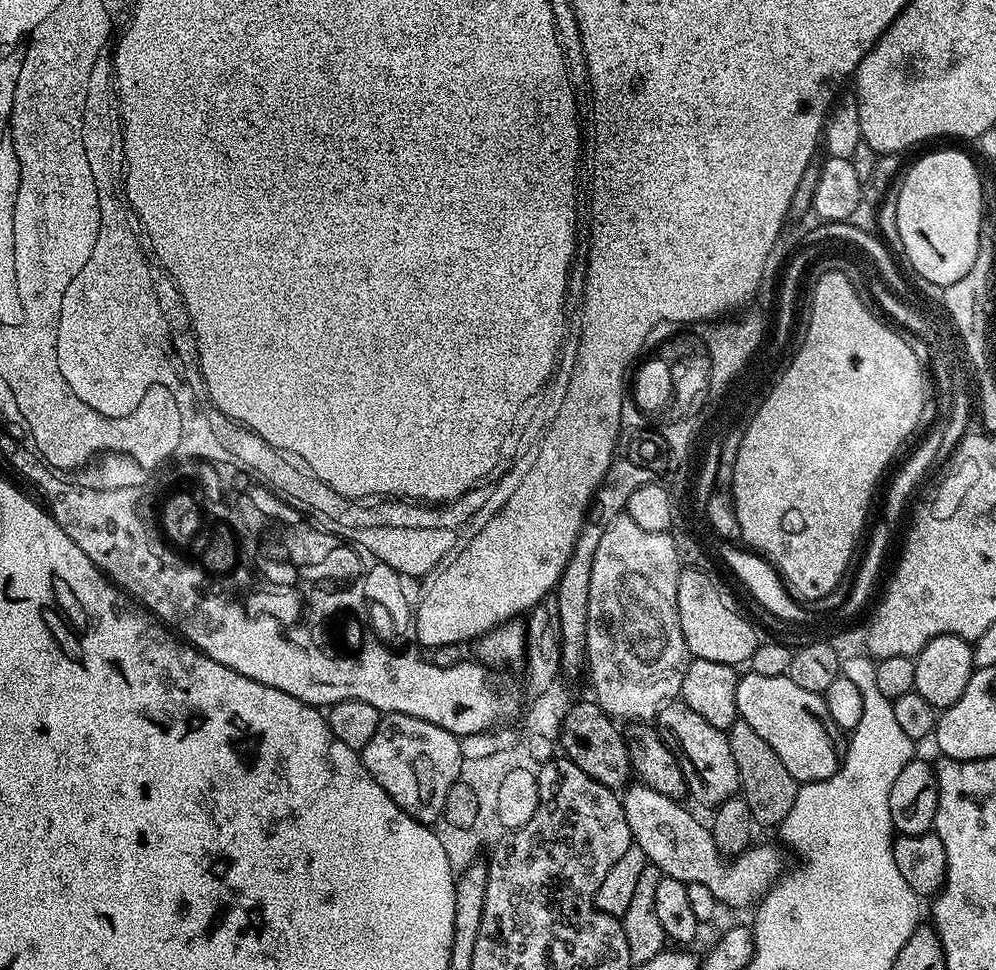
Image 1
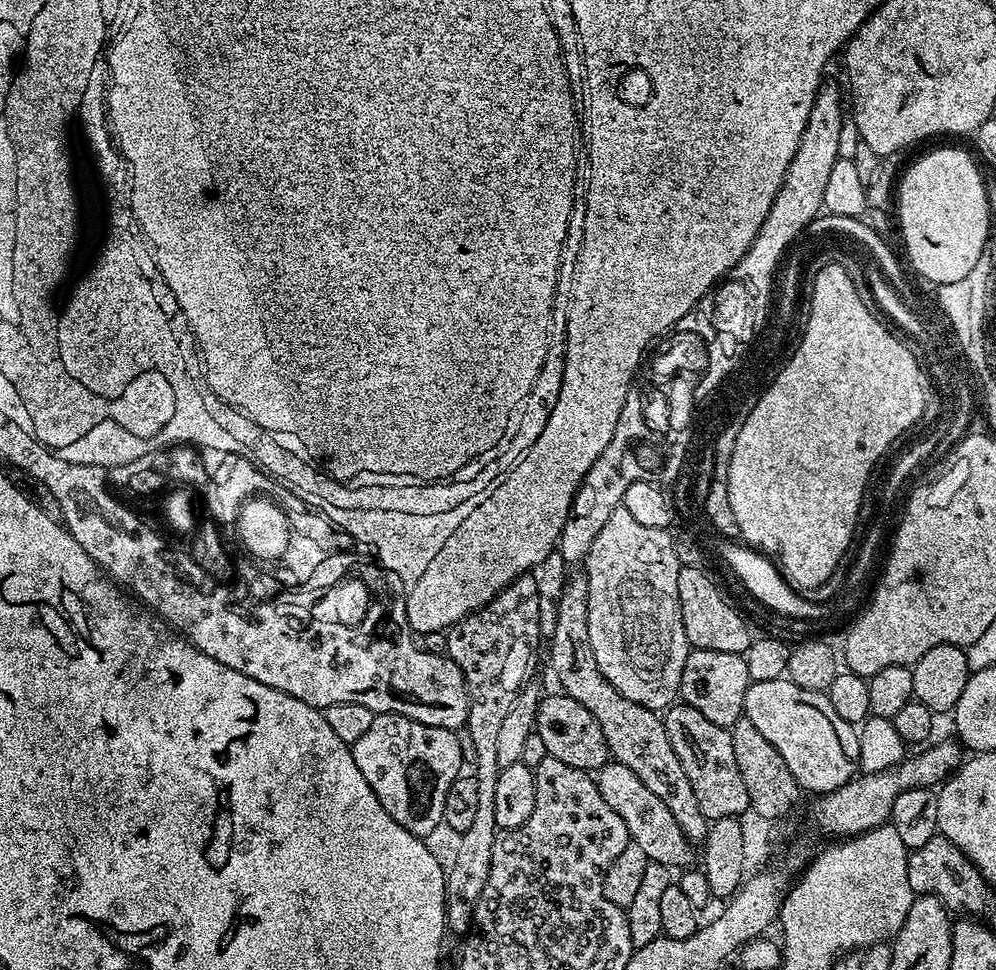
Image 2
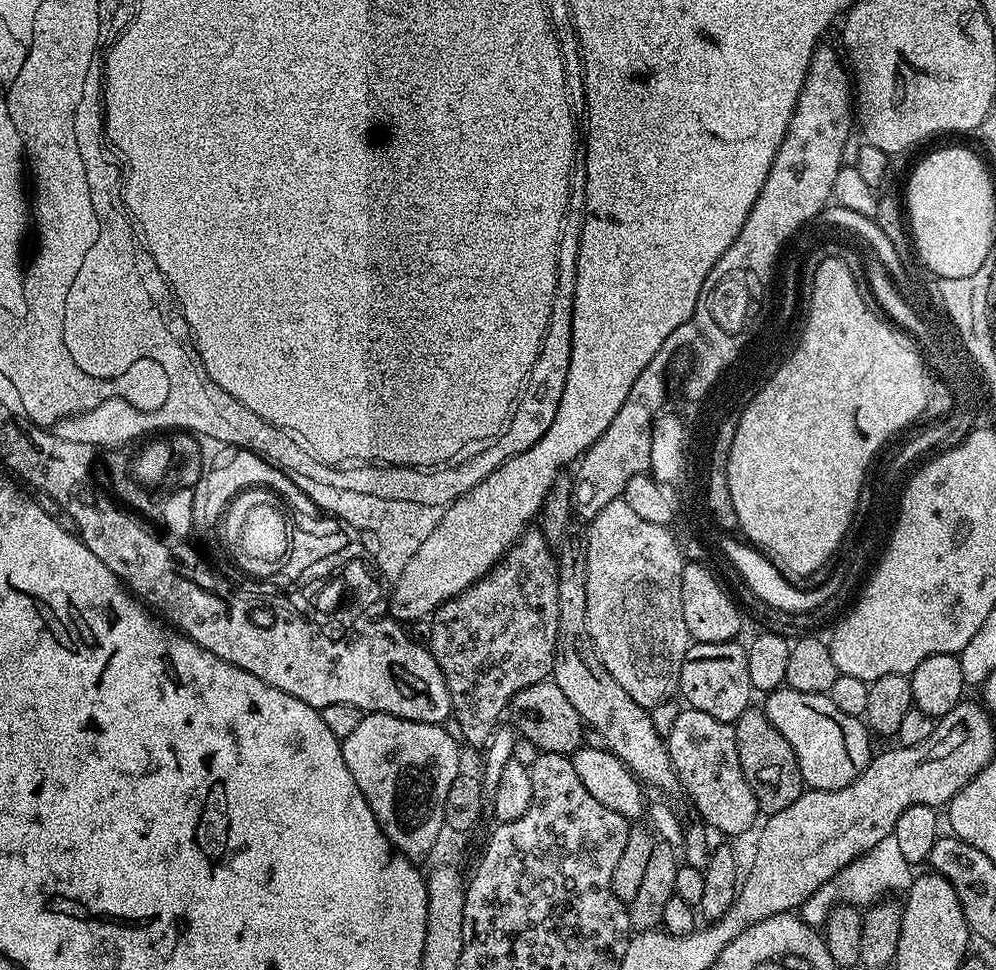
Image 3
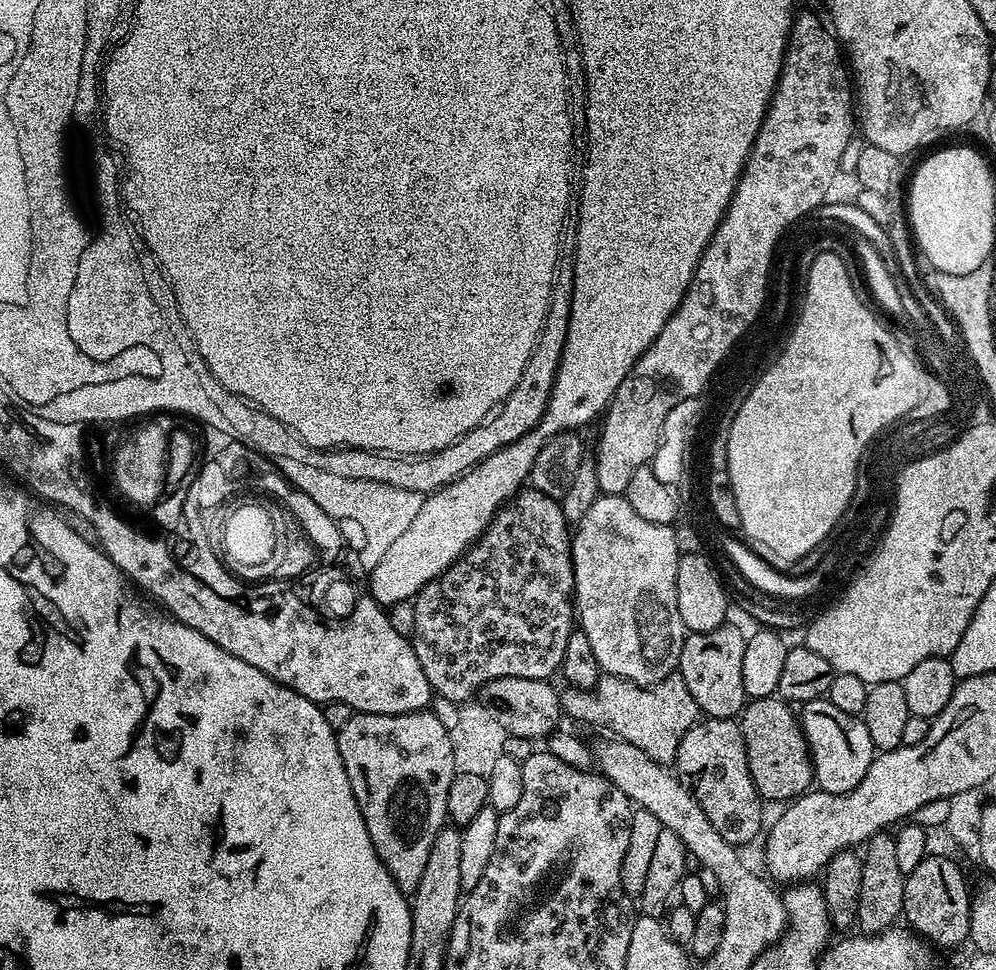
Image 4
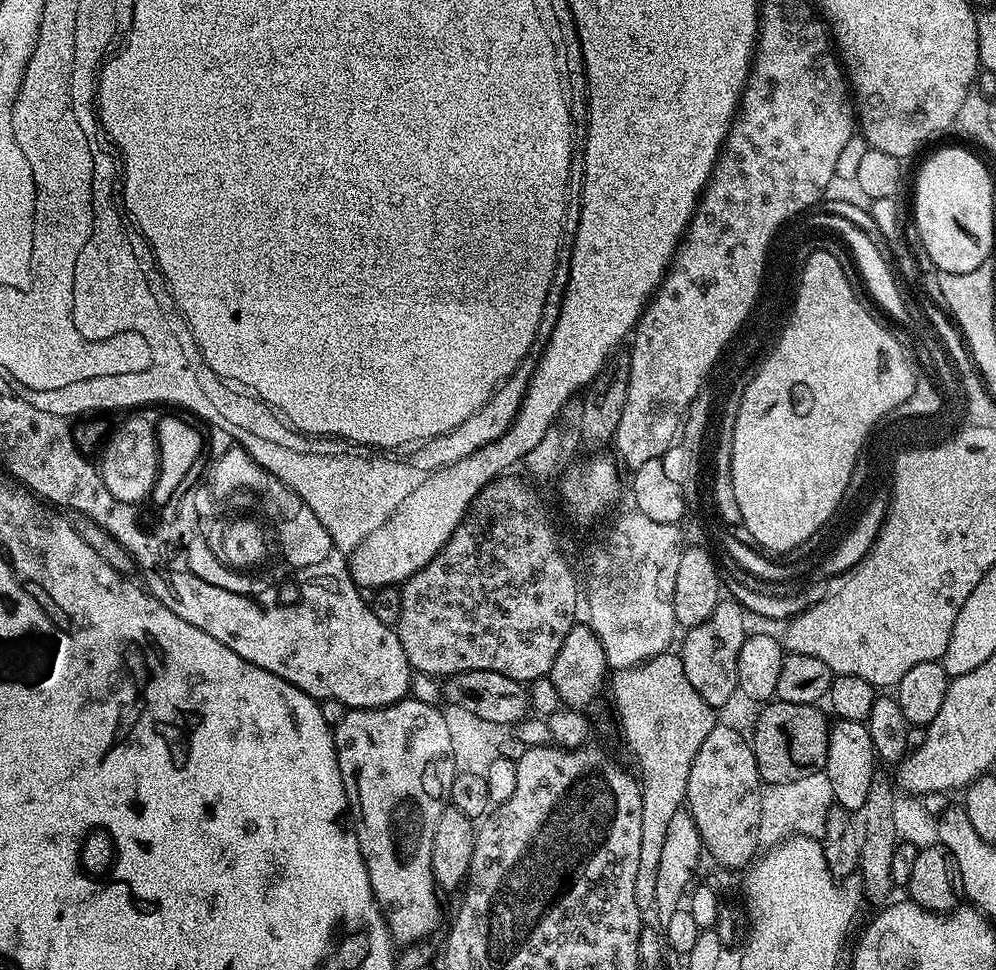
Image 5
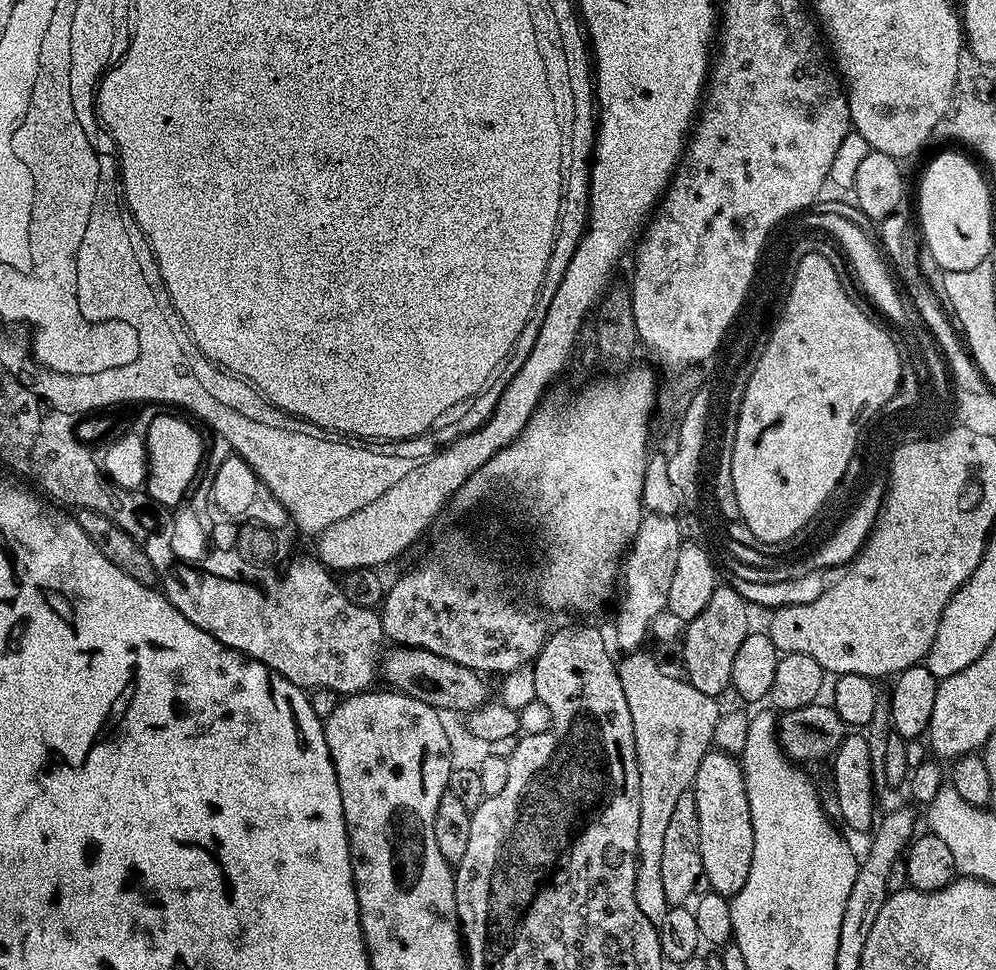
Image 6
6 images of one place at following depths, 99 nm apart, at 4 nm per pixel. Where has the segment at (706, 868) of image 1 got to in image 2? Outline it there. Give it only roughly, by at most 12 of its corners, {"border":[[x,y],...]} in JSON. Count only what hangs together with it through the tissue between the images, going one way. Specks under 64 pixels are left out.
{"border":[[617,762],[594,779],[649,862],[680,870],[693,845],[677,819]]}

